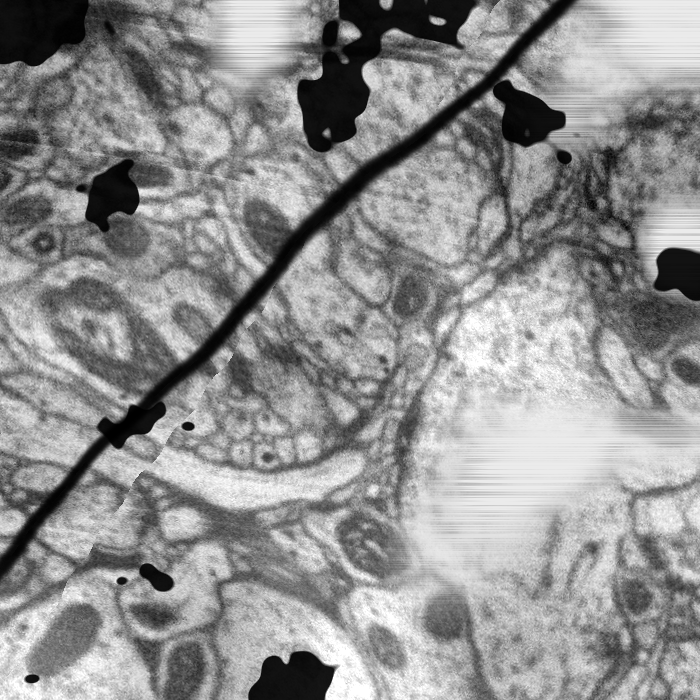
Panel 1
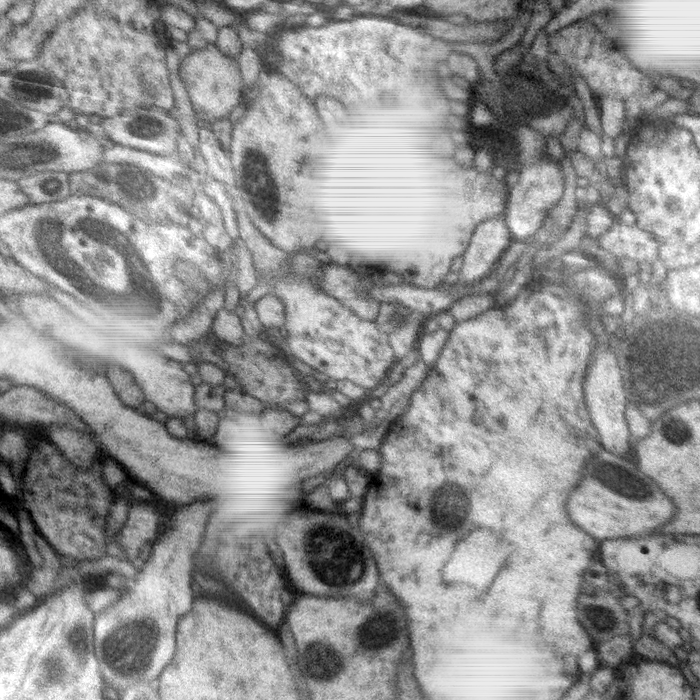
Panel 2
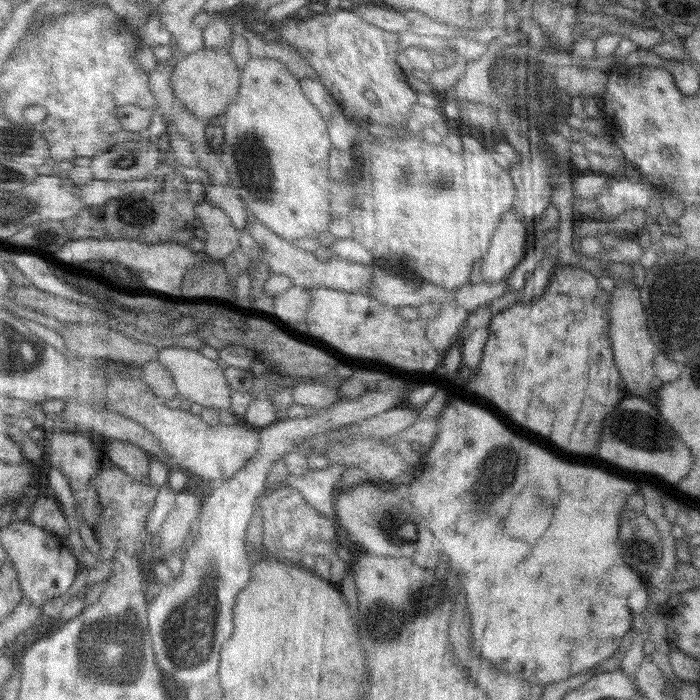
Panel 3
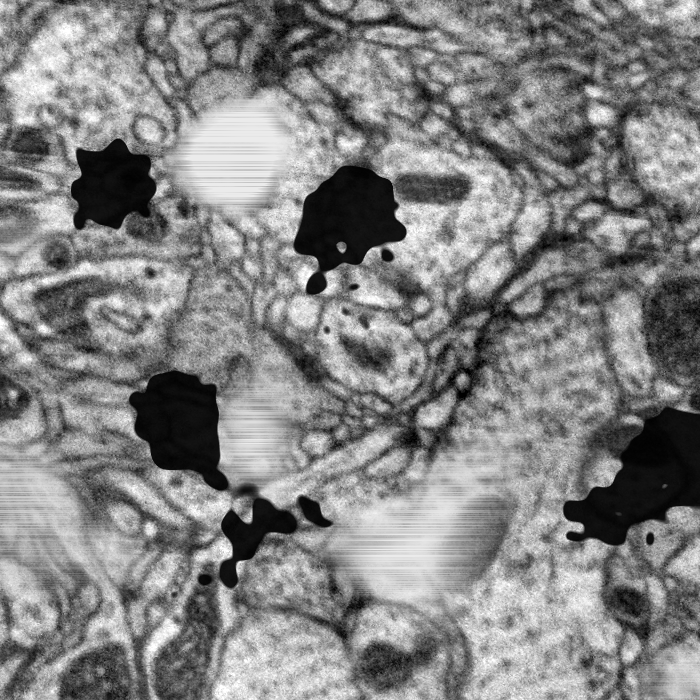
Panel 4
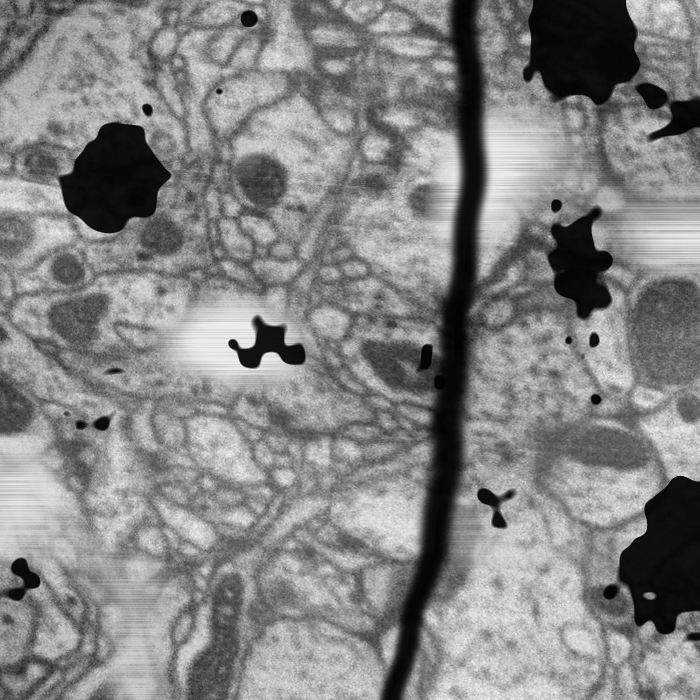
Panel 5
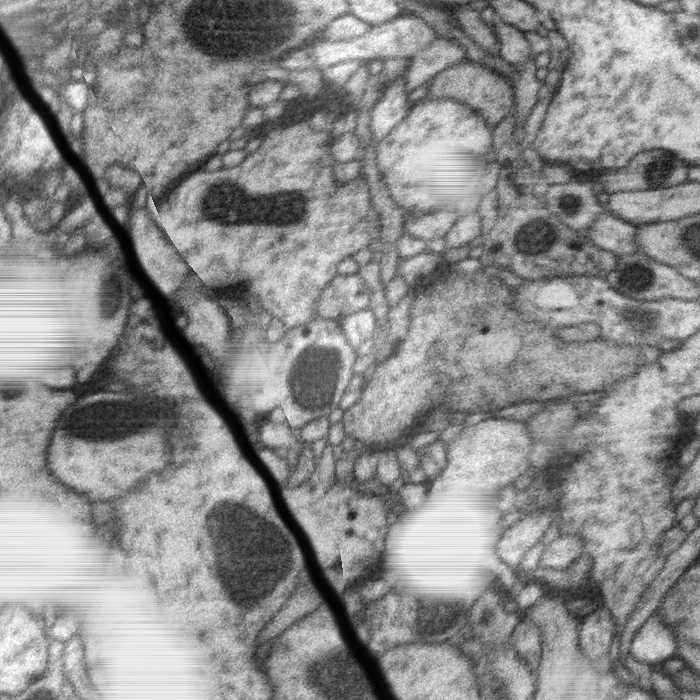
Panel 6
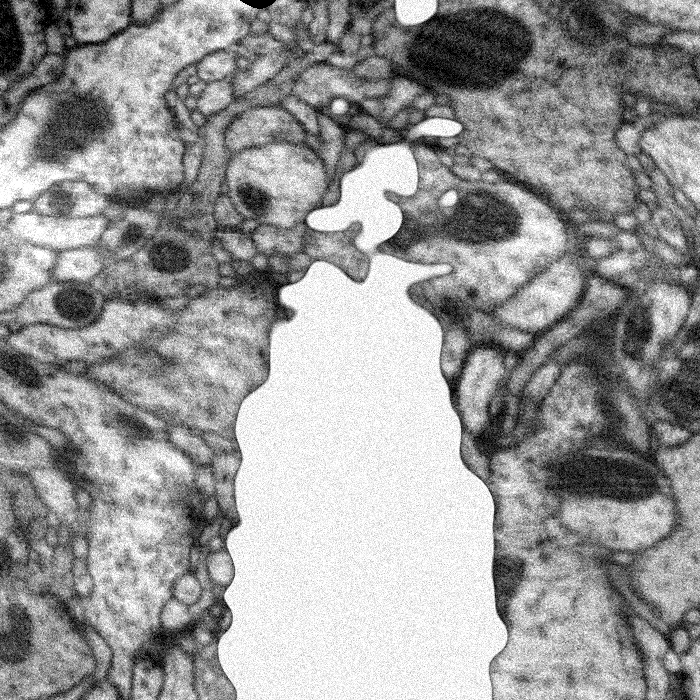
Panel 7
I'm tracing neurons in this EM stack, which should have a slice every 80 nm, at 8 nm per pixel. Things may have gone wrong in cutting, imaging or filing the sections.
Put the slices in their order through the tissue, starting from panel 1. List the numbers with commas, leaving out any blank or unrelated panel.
1, 2, 3, 4, 5, 6, 7

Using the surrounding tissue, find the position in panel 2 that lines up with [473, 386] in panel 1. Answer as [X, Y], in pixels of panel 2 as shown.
[459, 408]

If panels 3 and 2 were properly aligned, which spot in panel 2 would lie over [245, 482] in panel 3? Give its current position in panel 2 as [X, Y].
[202, 509]

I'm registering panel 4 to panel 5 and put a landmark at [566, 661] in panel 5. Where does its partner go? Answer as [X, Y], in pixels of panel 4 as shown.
[580, 657]

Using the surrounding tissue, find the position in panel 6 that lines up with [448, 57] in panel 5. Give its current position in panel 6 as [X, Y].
[286, 67]

